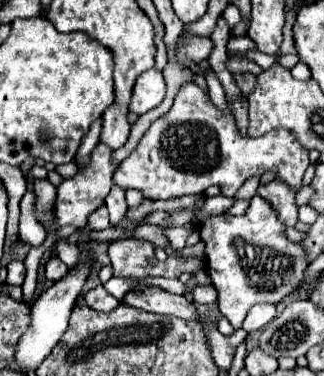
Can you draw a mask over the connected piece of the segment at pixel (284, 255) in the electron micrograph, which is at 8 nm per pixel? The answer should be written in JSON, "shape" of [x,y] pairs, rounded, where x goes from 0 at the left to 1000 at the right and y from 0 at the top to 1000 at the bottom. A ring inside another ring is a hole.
{"shape":[[[802,519],[778,524],[753,572],[642,577],[617,598],[617,630],[636,641],[642,705],[660,705],[660,763],[673,774],[673,822],[722,875],[747,870],[765,822],[790,806],[864,806],[932,747],[944,684],[920,646],[895,646],[846,556]]]}

